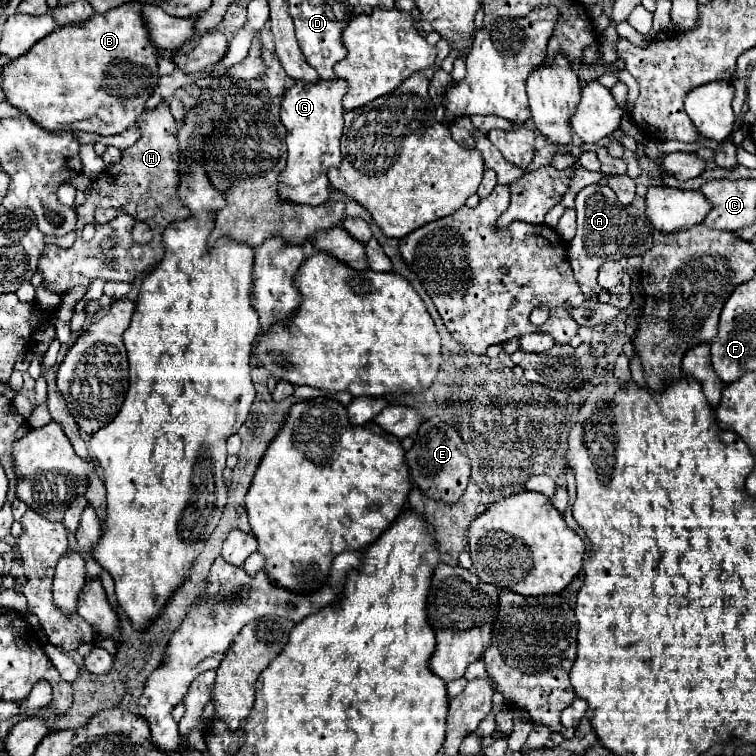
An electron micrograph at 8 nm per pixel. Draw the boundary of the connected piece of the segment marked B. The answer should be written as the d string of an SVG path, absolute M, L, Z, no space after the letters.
M129 1L107 13L95 13L87 25L67 25L67 29L55 29L51 37L43 37L19 61L3 67L1 87L7 101L25 111L43 129L119 135L143 113L145 101L157 89L157 79L157 47L143 21L143 3Z

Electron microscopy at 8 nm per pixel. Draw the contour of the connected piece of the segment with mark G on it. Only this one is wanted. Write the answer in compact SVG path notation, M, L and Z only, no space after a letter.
M319 79L315 85L307 85L305 81L295 81L293 87L287 89L281 101L281 123L287 129L287 167L279 175L279 195L293 203L319 205L329 199L329 167L337 167L341 163L339 141L343 135L343 105L341 99L347 93L347 81L343 79Z

